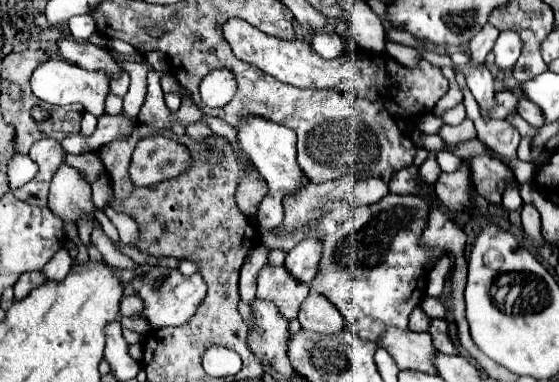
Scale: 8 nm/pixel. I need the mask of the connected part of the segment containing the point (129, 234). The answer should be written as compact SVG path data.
M111 195L110 203L105 206L105 214L107 218L115 224L115 228L119 230L119 238L123 244L129 244L129 246L135 246L135 242L139 240L139 226L133 218L129 218L127 214L117 214L111 206L111 202L114 196Z

